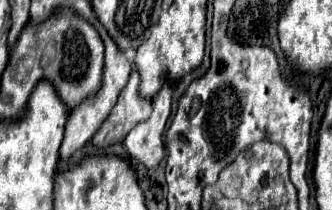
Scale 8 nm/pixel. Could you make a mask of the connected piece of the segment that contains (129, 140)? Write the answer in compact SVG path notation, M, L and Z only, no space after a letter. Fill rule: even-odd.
M164 85L158 95L152 99L152 115L148 121L138 123L128 137L124 139L124 145L128 153L138 159L146 169L158 167L158 163L164 159L164 129L166 121L172 111L172 91L170 85Z

